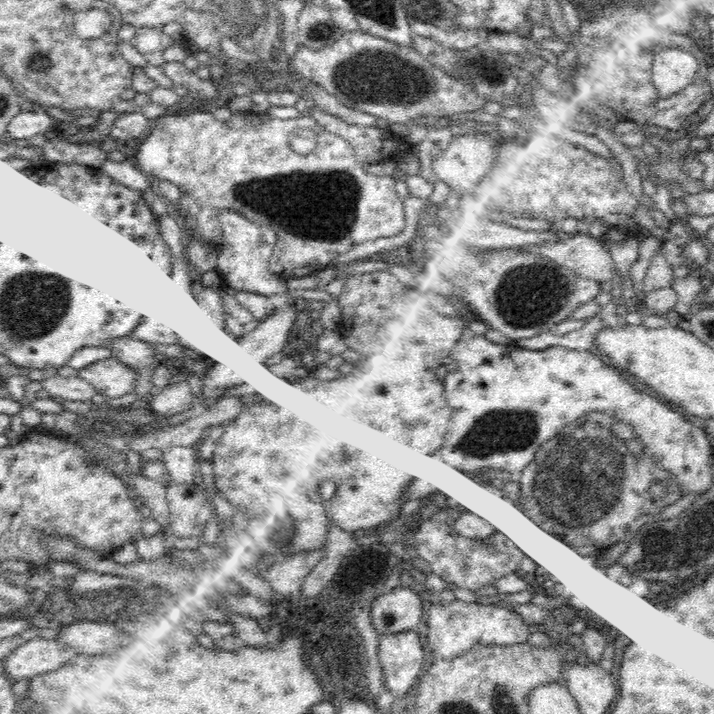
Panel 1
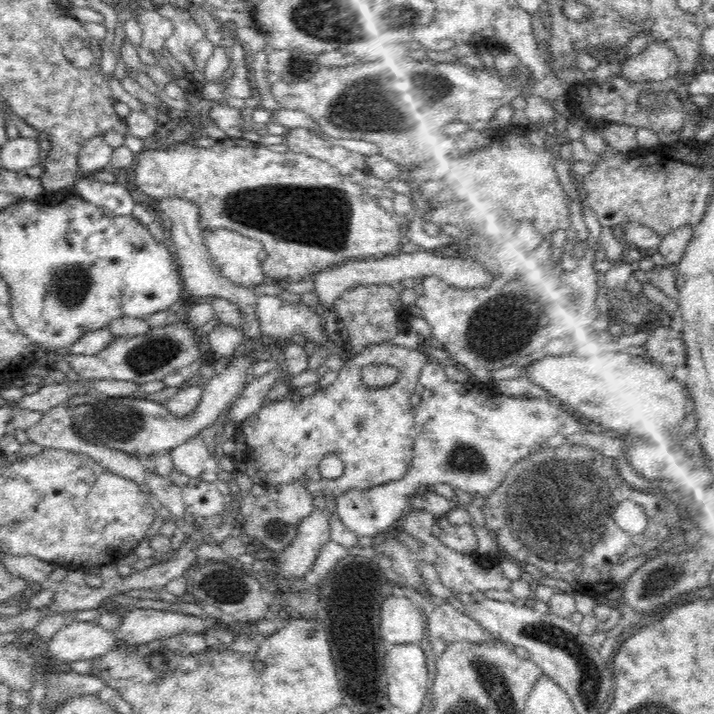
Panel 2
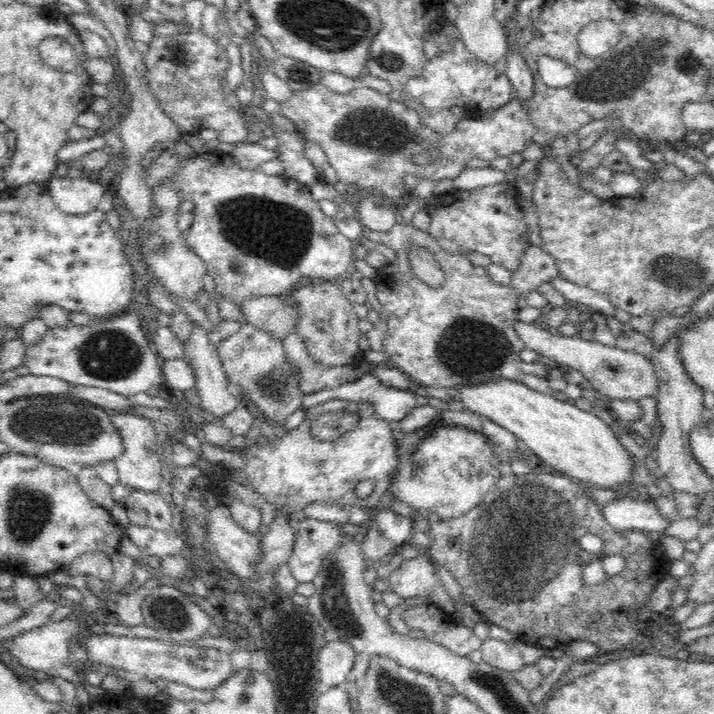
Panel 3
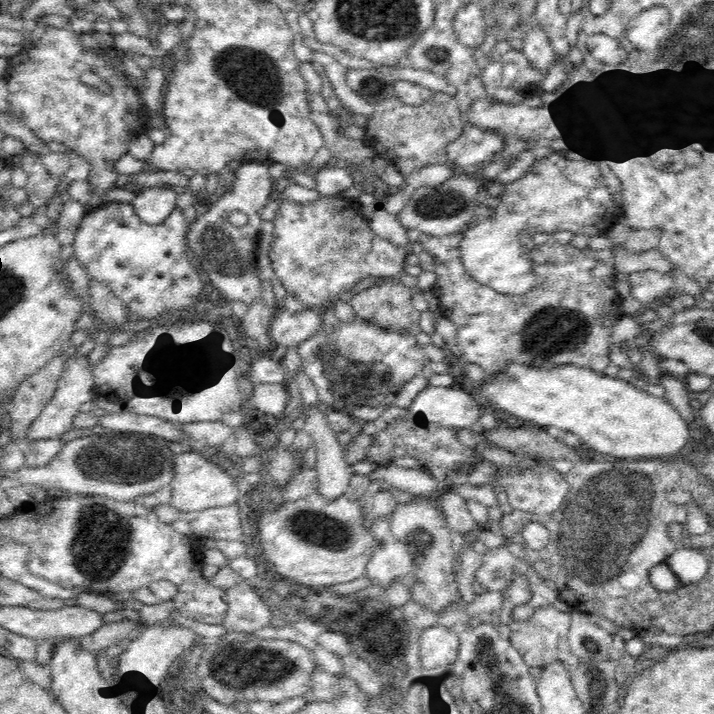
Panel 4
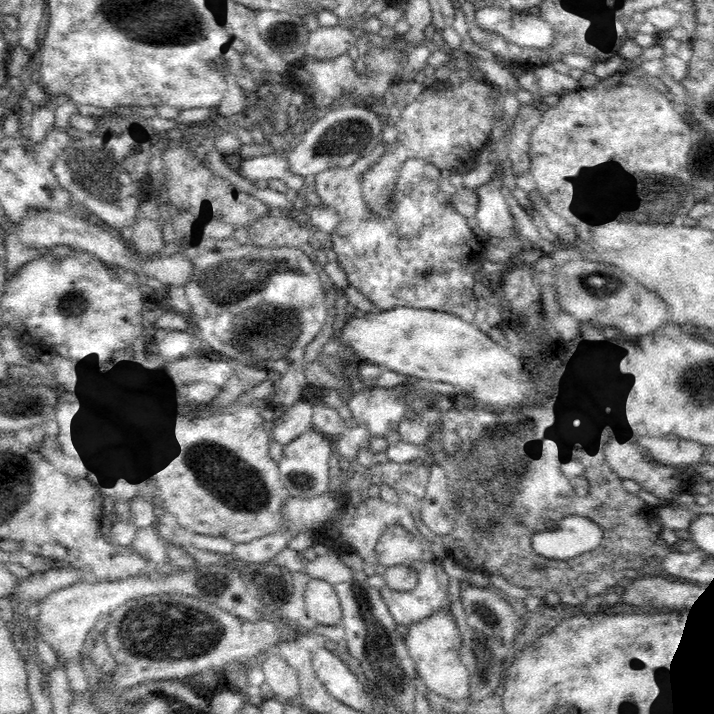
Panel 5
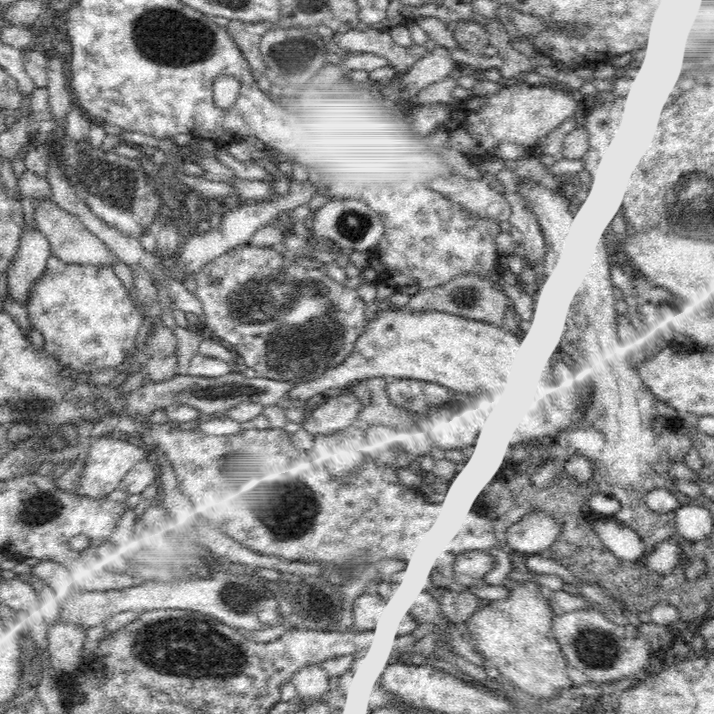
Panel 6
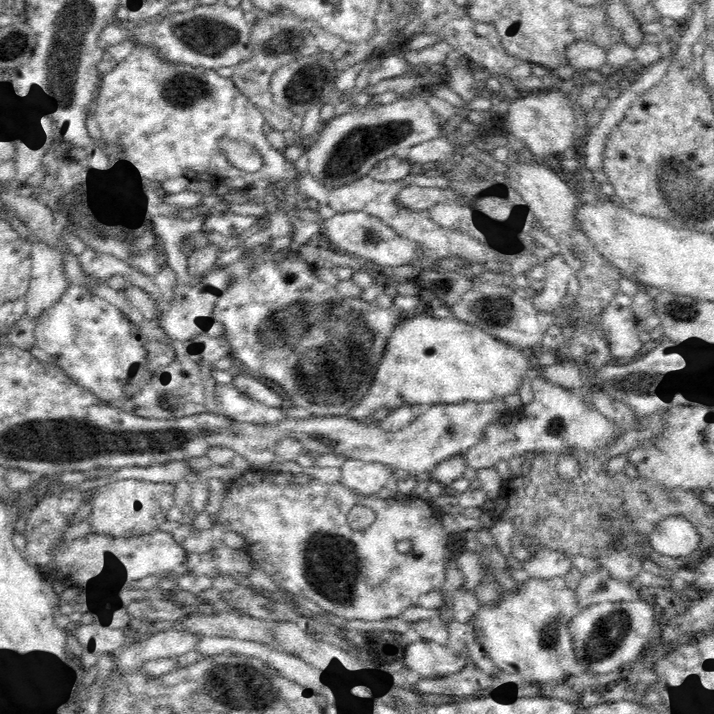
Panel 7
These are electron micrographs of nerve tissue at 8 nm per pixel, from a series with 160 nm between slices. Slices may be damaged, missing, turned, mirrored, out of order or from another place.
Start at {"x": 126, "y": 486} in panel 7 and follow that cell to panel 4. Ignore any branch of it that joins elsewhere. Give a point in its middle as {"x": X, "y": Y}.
{"x": 200, "y": 486}

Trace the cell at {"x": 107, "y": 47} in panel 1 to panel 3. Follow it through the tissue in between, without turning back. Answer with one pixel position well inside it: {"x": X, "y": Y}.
{"x": 0, "y": 48}

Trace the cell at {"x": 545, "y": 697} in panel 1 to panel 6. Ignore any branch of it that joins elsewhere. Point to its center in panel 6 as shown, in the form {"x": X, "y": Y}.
{"x": 513, "y": 636}

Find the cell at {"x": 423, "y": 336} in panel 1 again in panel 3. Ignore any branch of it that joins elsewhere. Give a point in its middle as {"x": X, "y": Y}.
{"x": 293, "y": 473}

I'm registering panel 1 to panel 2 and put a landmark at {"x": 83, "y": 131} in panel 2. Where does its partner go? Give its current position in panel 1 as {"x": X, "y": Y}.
{"x": 88, "y": 103}

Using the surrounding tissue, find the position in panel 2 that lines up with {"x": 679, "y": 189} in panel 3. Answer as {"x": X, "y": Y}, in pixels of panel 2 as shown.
{"x": 703, "y": 123}

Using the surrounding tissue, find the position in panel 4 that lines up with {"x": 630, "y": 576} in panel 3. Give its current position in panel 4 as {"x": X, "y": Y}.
{"x": 712, "y": 555}

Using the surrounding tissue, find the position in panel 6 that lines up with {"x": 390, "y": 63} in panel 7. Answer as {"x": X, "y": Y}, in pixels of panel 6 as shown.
{"x": 386, "y": 39}

